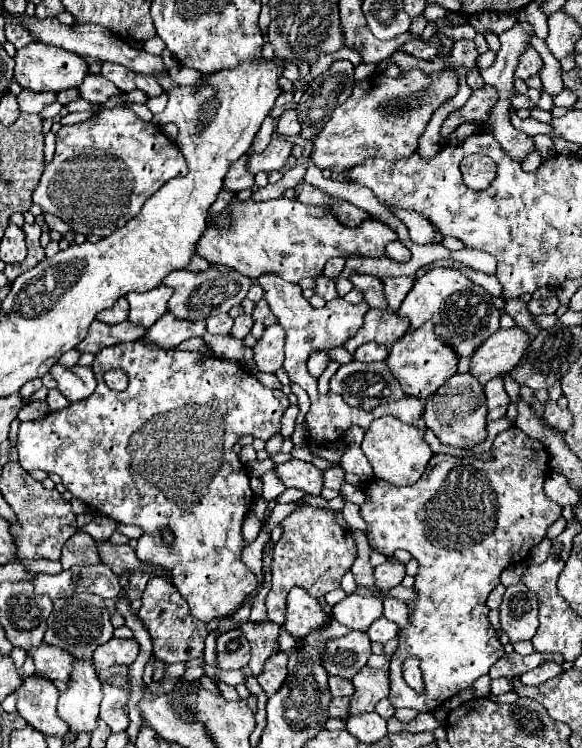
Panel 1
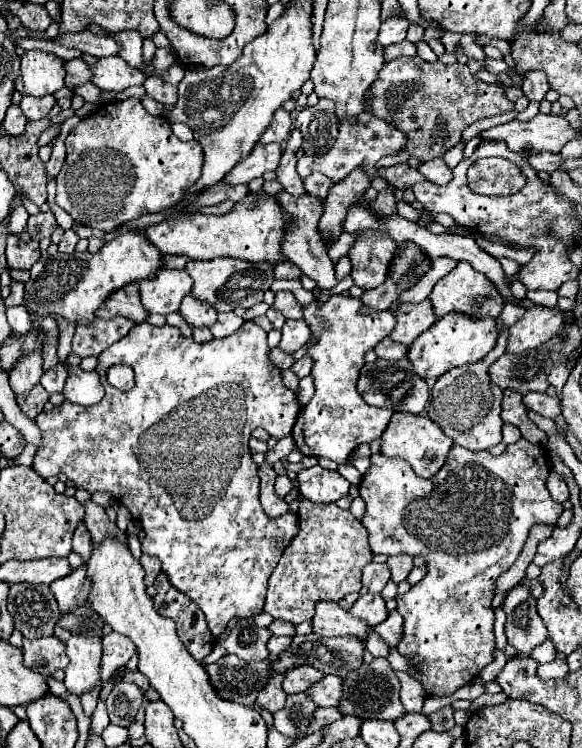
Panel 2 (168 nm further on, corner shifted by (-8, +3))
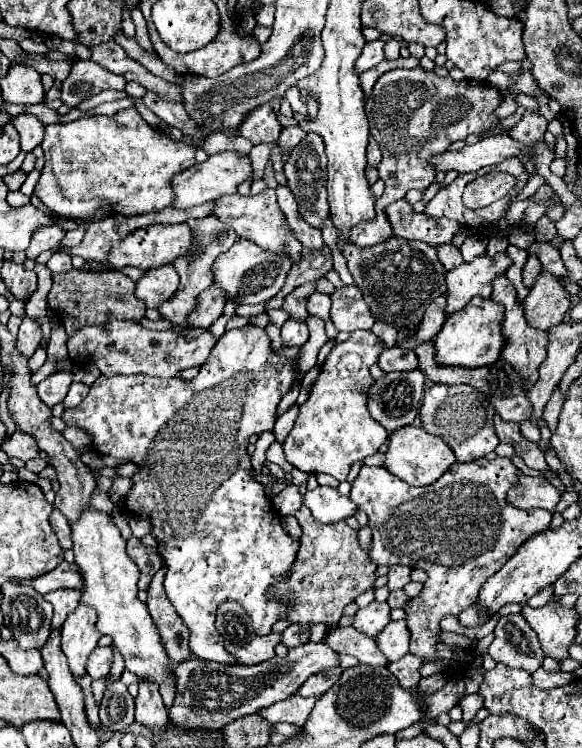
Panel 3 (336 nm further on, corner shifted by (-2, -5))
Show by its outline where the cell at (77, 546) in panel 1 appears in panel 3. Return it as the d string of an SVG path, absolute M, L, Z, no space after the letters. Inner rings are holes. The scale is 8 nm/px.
M55 508L53 514L51 514L51 526L59 538L59 544L63 550L71 550L73 548L73 540L71 540L71 526L69 526L69 520L59 514L59 510Z

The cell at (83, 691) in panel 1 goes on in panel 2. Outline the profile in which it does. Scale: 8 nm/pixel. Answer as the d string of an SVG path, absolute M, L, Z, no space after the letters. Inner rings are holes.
M71 634L67 640L69 666L65 668L65 686L71 694L81 696L91 690L99 680L101 662L101 638Z

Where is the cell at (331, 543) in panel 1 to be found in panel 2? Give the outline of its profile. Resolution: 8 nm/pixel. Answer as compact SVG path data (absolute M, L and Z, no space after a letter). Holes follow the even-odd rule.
M301 500L301 506L299 506L299 534L285 548L277 568L273 570L273 574L269 578L265 612L271 614L273 618L287 620L287 622L297 626L297 624L313 618L315 604L319 600L339 602L345 594L359 592L361 590L361 570L373 558L367 536L369 534L367 534L365 526L357 518L353 518L353 514L349 510L341 510L337 504L315 504L315 502L309 502L309 500Z

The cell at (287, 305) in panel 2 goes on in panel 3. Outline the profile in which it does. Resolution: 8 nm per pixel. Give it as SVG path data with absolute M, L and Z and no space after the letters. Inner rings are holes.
M303 284L297 286L291 294L285 296L285 302L281 306L281 310L285 310L289 314L289 318L293 320L305 320L309 314L305 310L305 300L315 292L315 284Z

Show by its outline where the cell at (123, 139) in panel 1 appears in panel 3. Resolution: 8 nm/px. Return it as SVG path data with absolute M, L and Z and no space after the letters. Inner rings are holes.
M135 108L119 110L113 116L89 116L67 124L49 124L45 128L45 138L41 146L45 152L45 168L41 172L35 194L57 216L79 220L81 224L99 222L115 214L149 214L171 206L175 200L175 190L171 184L173 176L197 164L195 146L175 142L165 132L151 128Z

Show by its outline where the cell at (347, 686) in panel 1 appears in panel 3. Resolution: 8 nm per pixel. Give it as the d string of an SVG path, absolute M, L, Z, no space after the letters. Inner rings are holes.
M289 696L283 702L275 702L269 708L263 708L261 714L269 722L289 722L295 726L305 726L317 698L303 698L303 696Z

